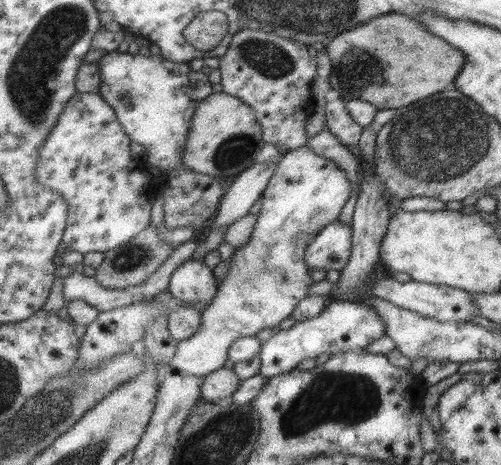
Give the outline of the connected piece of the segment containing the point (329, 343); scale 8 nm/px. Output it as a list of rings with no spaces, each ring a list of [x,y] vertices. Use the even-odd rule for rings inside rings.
[[[334,301],[312,319],[296,322],[286,331],[274,330],[273,335],[266,342],[262,342],[258,351],[260,367],[257,375],[268,379],[289,373],[302,360],[316,359],[322,353],[334,355],[338,351],[364,349],[383,335],[386,335],[384,324],[369,305],[358,301]]]

